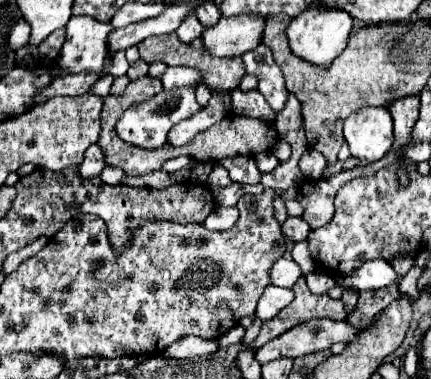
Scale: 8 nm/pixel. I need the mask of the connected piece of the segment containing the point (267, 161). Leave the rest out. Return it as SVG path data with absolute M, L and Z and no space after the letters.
M265 152L265 154L255 156L255 162L257 162L257 168L261 172L271 172L271 170L275 170L279 166L279 160L275 158L273 152Z

